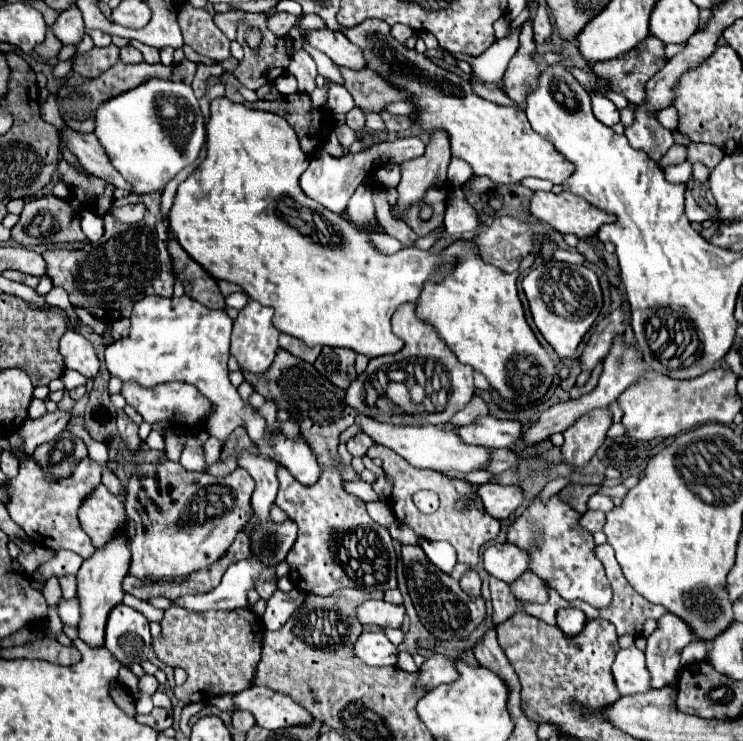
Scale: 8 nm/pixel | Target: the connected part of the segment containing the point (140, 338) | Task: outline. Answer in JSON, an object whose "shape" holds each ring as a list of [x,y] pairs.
{"shape":[[[145,296],[133,306],[131,334],[107,346],[105,364],[111,376],[119,376],[123,382],[135,380],[145,388],[173,380],[197,386],[199,392],[215,406],[215,412],[207,422],[207,432],[211,436],[223,442],[235,428],[243,426],[263,456],[269,456],[279,466],[287,468],[291,476],[303,486],[315,484],[319,480],[321,466],[317,462],[317,454],[309,448],[309,444],[301,438],[291,440],[283,432],[269,430],[265,418],[259,416],[259,412],[251,404],[245,404],[237,388],[229,382],[227,358],[231,328],[233,320],[225,310],[209,310],[195,300],[189,300],[187,296]]]}

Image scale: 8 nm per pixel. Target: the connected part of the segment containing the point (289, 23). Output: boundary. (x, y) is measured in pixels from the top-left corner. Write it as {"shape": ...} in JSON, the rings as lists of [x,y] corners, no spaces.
{"shape":[[[279,12],[279,14],[275,14],[275,16],[269,16],[269,30],[271,30],[275,36],[287,36],[289,30],[291,30],[299,20],[301,20],[299,16],[291,16],[291,14]]]}

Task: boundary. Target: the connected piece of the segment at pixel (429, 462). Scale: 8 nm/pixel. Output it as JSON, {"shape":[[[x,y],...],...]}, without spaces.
{"shape":[[[357,414],[361,430],[373,438],[375,444],[383,444],[403,456],[415,468],[431,468],[431,470],[459,470],[473,472],[483,468],[489,462],[489,448],[483,446],[467,446],[455,432],[447,432],[441,426],[397,426],[387,422],[377,422],[365,414]]]}

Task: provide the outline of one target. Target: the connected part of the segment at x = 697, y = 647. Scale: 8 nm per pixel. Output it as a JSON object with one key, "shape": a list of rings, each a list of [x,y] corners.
{"shape":[[[695,640],[687,645],[681,652],[681,666],[691,666],[704,659],[708,653],[706,644],[703,640]]]}

